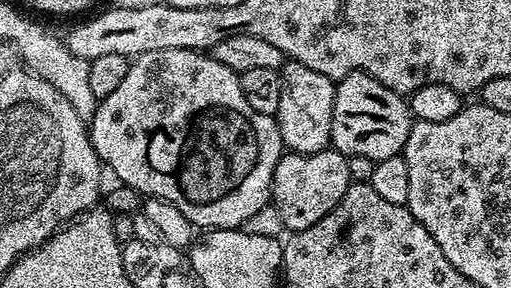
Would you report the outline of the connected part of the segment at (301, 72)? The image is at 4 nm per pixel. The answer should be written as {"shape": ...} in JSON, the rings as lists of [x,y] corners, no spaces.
{"shape":[[[286,61],[281,64],[283,94],[279,97],[279,109],[275,116],[279,125],[281,142],[286,152],[294,155],[310,155],[326,150],[330,146],[331,113],[337,92],[334,80],[307,69],[307,65]]]}

